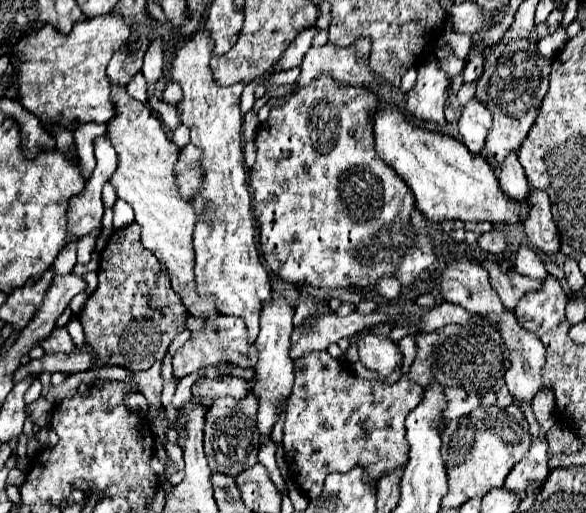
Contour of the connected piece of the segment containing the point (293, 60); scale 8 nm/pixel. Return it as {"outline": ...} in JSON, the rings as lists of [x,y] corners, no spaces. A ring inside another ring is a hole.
{"outline":[[[315,25],[301,31],[284,52],[280,61],[276,64],[276,66],[274,66],[274,70],[279,72],[299,66],[304,55],[312,46],[313,38],[317,32],[318,29]]]}

